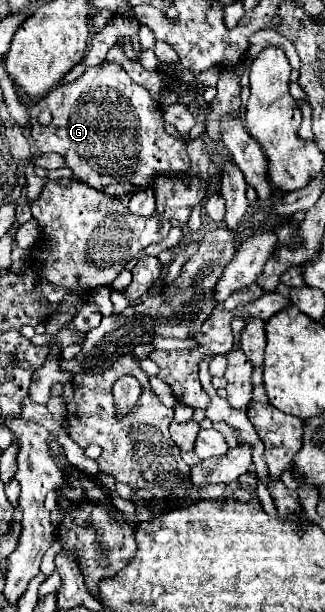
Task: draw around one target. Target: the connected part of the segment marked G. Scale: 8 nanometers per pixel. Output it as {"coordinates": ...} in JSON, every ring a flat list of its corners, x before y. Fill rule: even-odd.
{"coordinates":[[103,62,99,66,89,66,85,72,69,84,61,84,55,90,49,92,49,96,41,98,33,108,31,108,31,136,35,140,35,146,39,152,57,152,65,158,67,166,73,170,75,178,105,192,111,196,123,196,131,194,137,188,151,186,153,178,163,174,163,176,175,176,175,174,185,174,189,170,189,156,185,142,169,136,163,130,163,114,159,104,149,96,149,92,135,84,129,74,123,70,119,64],[41,110,49,110,53,120,51,124,43,126,39,124,37,116]]}

